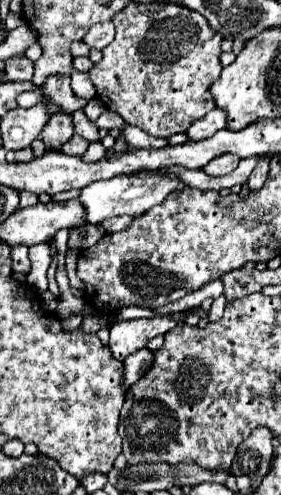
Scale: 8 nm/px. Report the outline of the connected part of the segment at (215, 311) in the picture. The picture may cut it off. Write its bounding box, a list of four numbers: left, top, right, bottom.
[208,295,226,321]

